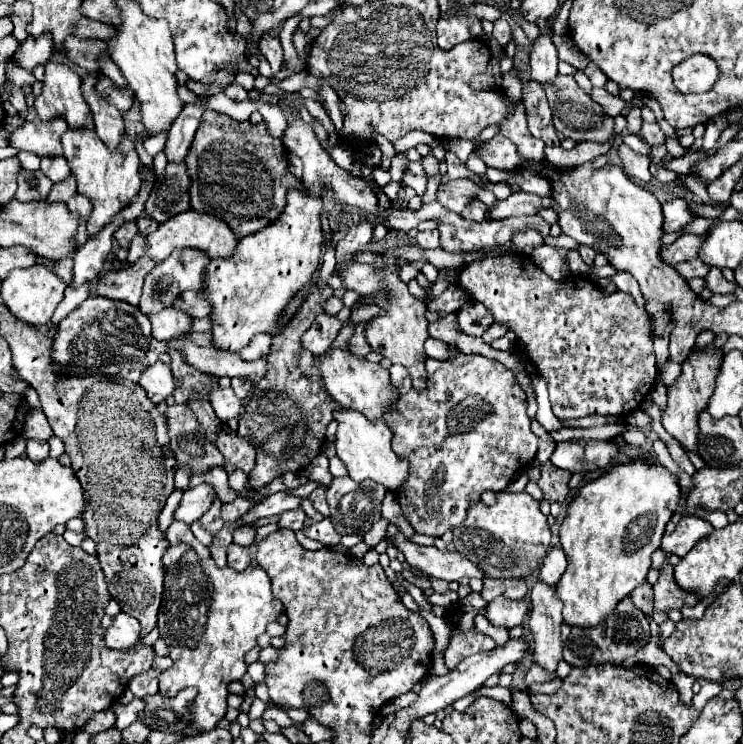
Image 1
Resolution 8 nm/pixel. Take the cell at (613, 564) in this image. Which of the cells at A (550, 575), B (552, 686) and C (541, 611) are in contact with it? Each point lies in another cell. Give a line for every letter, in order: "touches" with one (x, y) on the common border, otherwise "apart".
A: touches (566, 565)
B: apart
C: touches (561, 600)

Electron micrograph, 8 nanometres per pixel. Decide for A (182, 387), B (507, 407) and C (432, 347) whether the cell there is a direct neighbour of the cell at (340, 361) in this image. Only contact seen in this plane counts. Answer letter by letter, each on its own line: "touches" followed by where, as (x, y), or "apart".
A: apart
B: touches (389, 407)
C: apart

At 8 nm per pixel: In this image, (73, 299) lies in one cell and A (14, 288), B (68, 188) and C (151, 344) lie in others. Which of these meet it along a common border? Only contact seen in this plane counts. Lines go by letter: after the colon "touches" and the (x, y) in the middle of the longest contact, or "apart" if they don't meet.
A: touches (58, 304)
B: apart
C: touches (72, 310)

